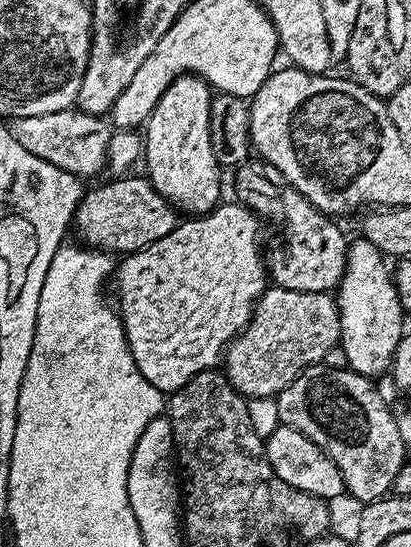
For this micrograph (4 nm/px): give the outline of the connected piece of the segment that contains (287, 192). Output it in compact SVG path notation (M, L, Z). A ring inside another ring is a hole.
M248 159L236 166L233 173L237 173L233 177L233 193L237 196L234 198L240 204L252 209L258 218L265 220L266 217L269 221L281 221L281 233L285 236L285 242L274 251L273 258L270 261L268 258L267 261L267 273L271 278L272 284L291 291L328 293L336 290L341 281L341 276L345 273L345 264L347 263L350 246L350 242L348 240L345 241L344 235L341 234L341 229L337 226L338 222L332 217L320 213L307 198L299 195L299 191L295 191L295 187L287 184L280 185L278 174L274 173L268 165L264 163L252 165L252 163L253 161Z

